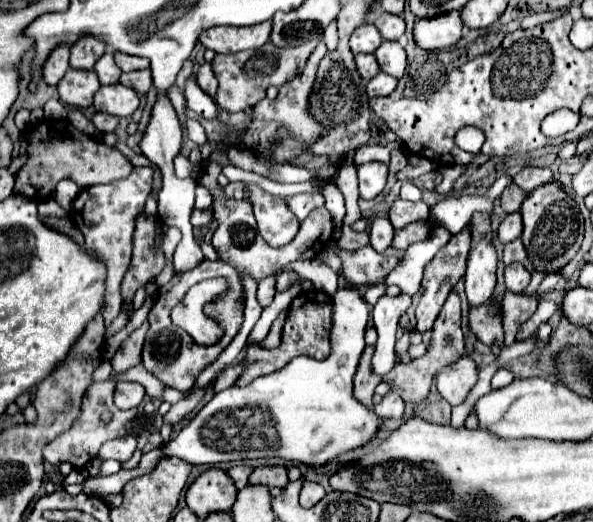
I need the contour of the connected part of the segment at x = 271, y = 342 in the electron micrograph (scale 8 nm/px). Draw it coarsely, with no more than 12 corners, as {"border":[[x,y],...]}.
{"border":[[286,311],[272,323],[266,338],[260,343],[264,349],[280,345]]}

